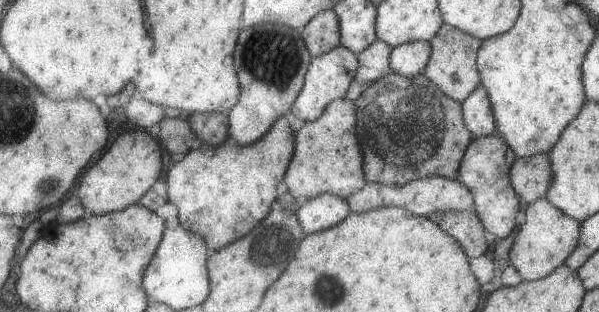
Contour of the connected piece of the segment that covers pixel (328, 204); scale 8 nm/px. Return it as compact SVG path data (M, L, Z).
M329 193L301 201L300 205L301 207L295 213L300 220L300 226L307 234L329 230L352 213L346 199Z

